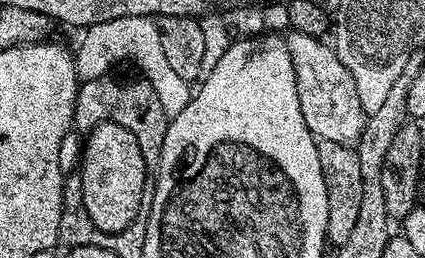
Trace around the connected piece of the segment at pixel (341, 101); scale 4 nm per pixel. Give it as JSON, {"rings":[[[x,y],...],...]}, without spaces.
{"rings":[[[296,32],[290,35],[285,38],[285,44],[293,65],[299,108],[303,108],[307,128],[318,140],[335,140],[335,144],[344,146],[356,143],[365,127],[367,115],[359,104],[351,72],[343,68],[343,60],[339,60],[337,51],[328,41]]]}

